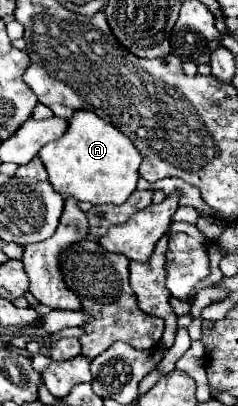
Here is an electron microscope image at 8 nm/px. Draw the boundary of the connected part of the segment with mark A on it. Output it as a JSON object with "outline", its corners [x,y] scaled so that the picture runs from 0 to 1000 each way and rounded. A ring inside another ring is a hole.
{"outline":[[[319,271],[303,291],[286,291],[286,315],[252,345],[202,350],[168,374],[160,374],[193,424],[202,424],[202,448],[235,473],[261,483],[311,483],[345,498],[387,498],[387,502],[513,502],[546,488],[546,478],[571,468],[580,448],[580,409],[597,399],[588,374],[563,365],[563,355],[471,305],[437,300],[378,271]]]}

